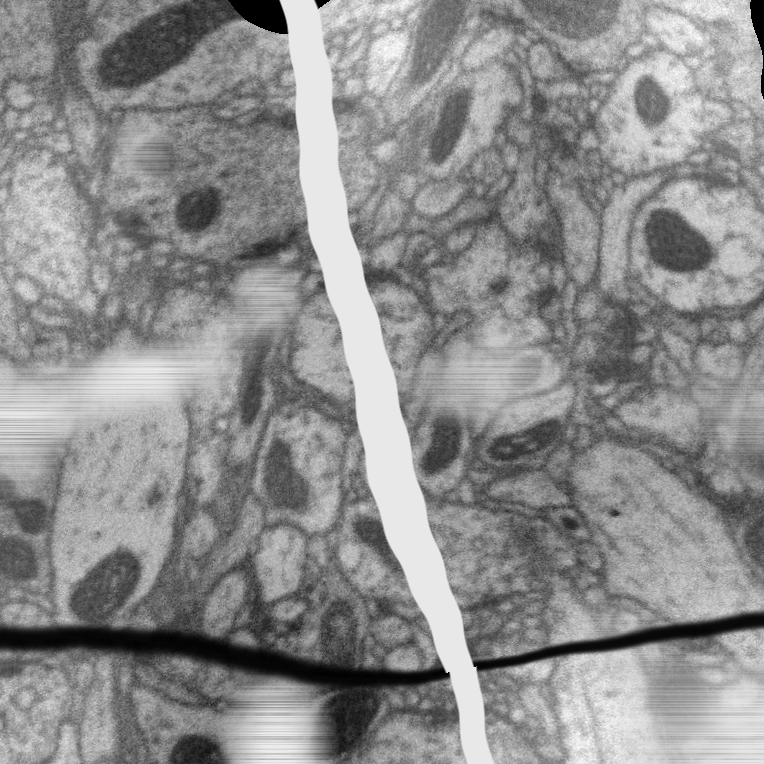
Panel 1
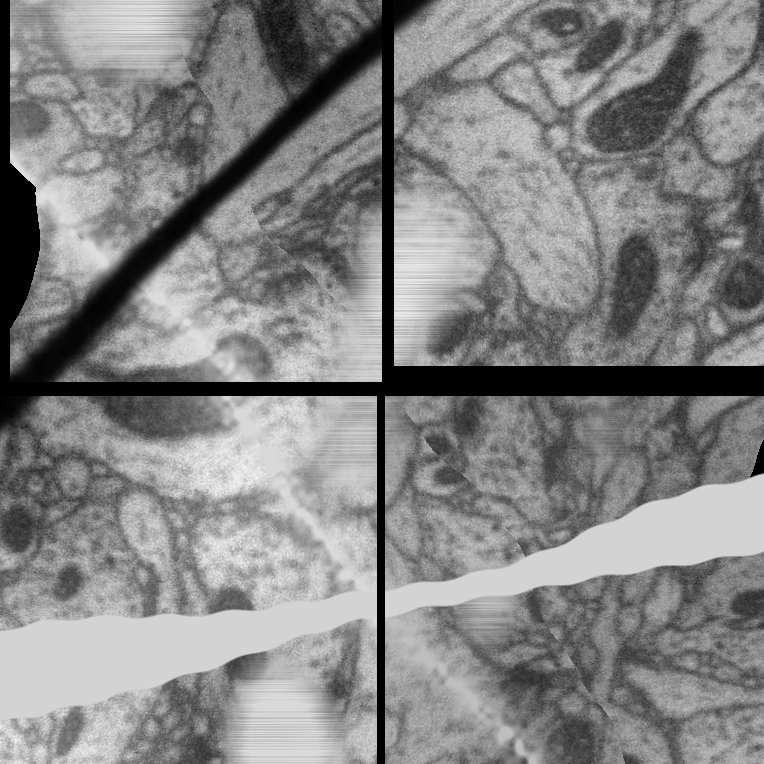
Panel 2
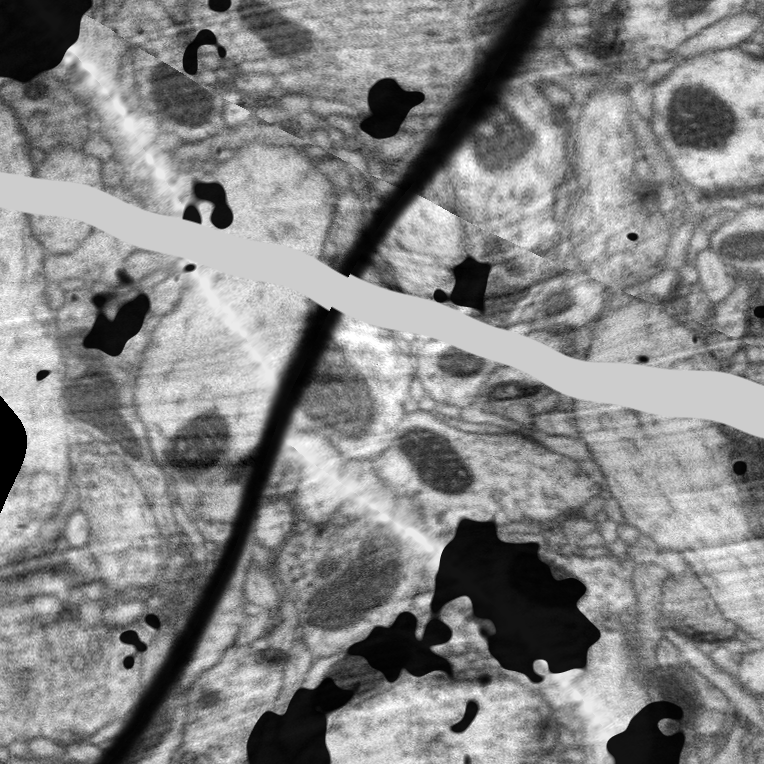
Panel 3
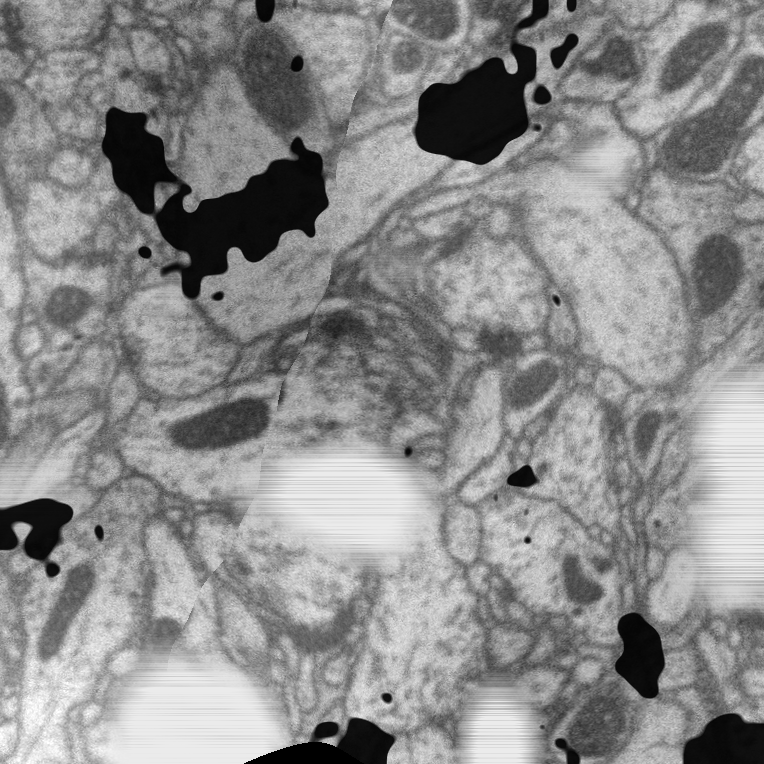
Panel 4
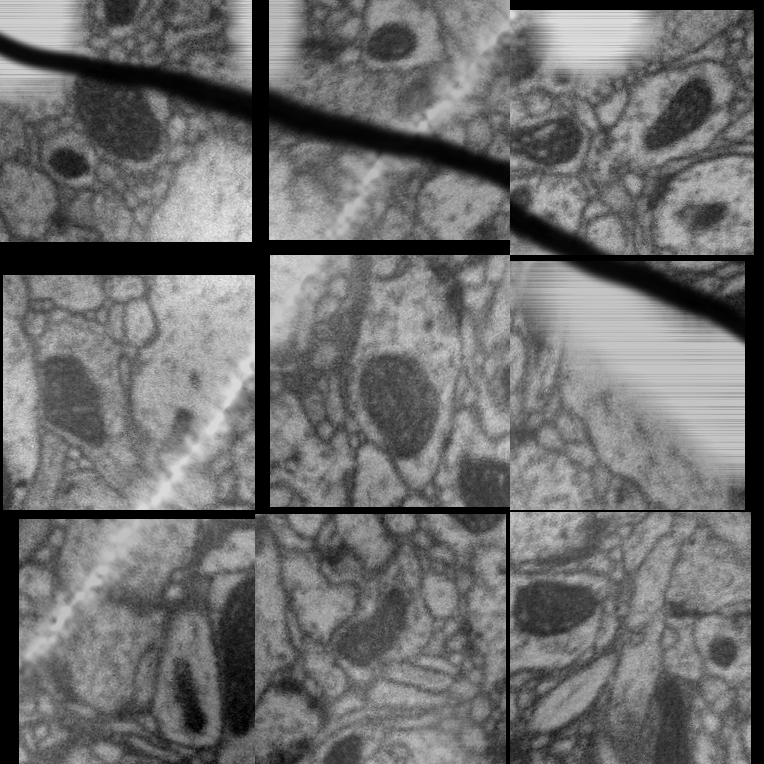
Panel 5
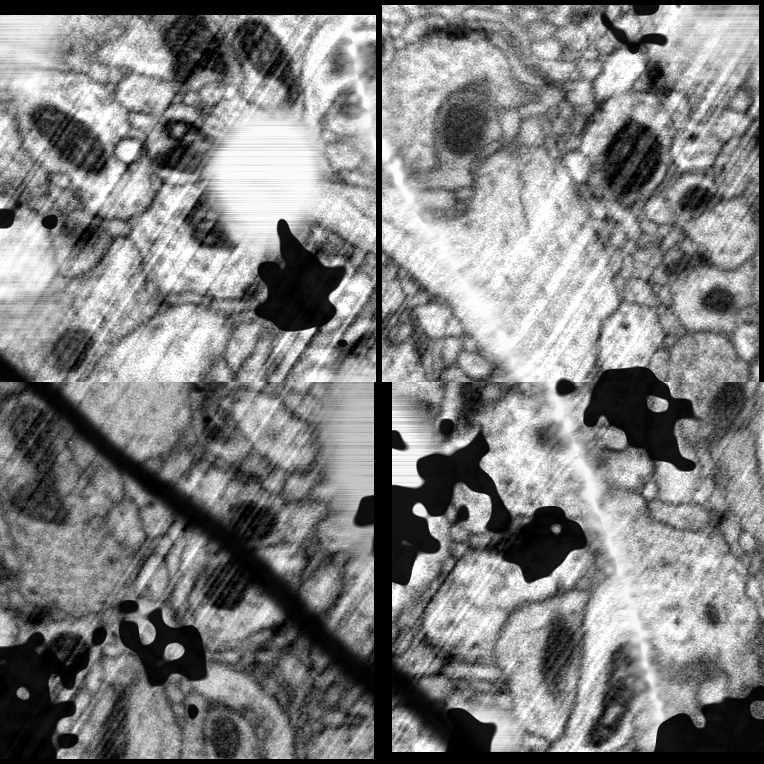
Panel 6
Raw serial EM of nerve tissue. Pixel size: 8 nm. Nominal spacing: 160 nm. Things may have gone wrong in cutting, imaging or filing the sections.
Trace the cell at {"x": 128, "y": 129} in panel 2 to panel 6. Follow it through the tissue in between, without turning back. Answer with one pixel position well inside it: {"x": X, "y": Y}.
{"x": 694, "y": 147}

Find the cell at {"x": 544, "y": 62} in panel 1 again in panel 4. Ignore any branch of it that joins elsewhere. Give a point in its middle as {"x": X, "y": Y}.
{"x": 637, "y": 8}

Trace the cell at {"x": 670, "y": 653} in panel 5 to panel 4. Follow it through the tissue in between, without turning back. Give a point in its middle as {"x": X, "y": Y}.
{"x": 677, "y": 670}

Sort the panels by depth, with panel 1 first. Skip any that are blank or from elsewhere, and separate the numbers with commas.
1, 3, 5, 6, 4, 2

